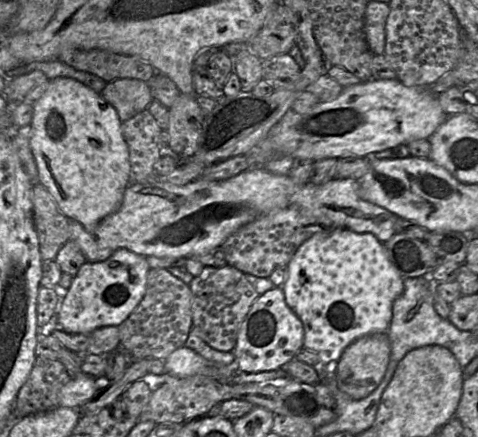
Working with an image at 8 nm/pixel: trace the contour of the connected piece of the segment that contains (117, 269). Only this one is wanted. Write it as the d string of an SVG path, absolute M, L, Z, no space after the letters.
M117 249L107 260L86 261L73 277L57 313L57 323L67 333L89 335L95 329L122 324L142 300L150 266L146 257Z

